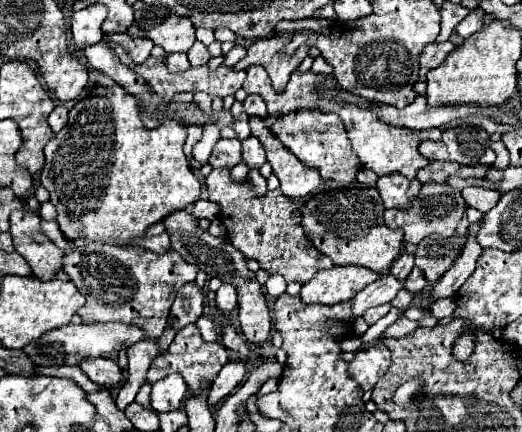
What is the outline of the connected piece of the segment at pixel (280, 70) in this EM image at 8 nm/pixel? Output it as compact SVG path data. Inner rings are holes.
M284 32L280 38L270 36L270 38L260 38L256 40L250 48L248 54L234 66L234 70L246 70L250 66L262 66L272 82L272 88L276 92L284 92L284 86L288 84L288 78L292 70L300 66L300 62L308 56L308 48L298 48L294 56L286 56L280 50L290 42L290 34Z

